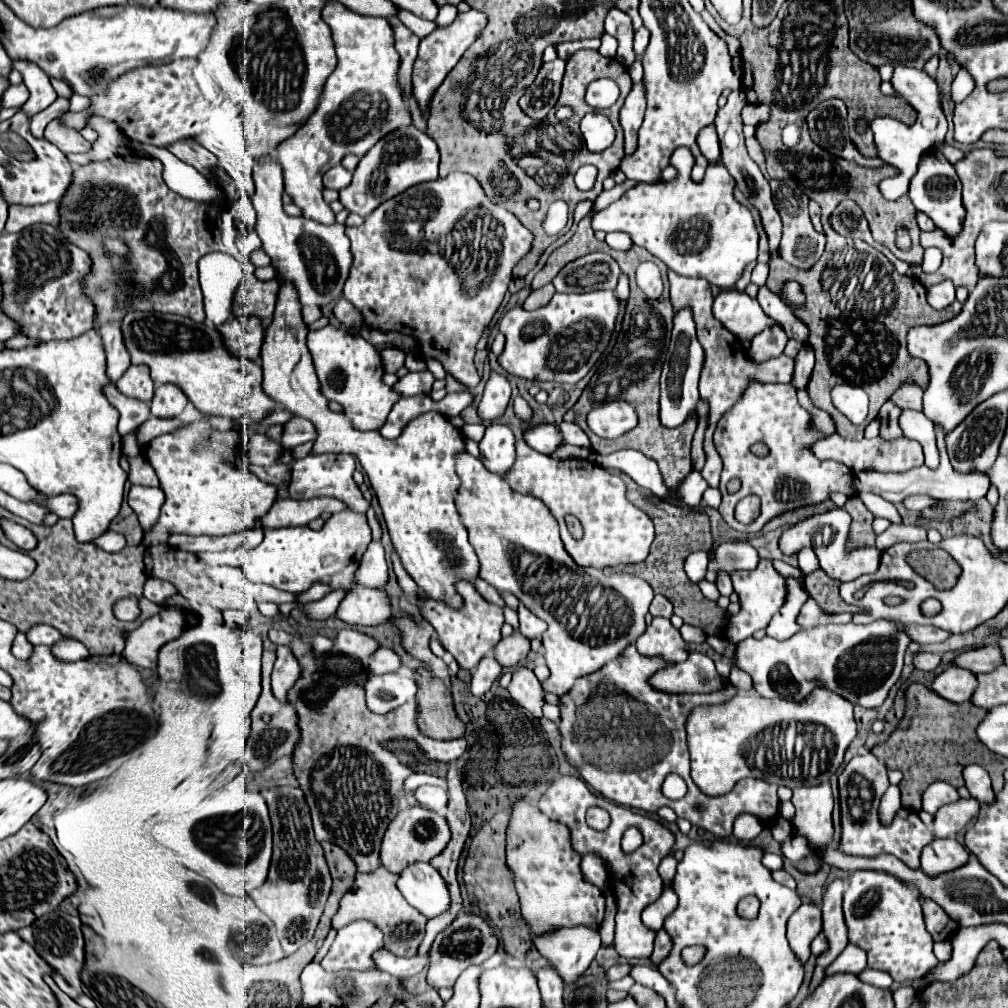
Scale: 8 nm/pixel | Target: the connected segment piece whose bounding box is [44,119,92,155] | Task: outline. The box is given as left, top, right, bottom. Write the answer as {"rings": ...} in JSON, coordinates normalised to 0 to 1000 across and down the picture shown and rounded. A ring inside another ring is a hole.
{"rings":[[[56,118],[52,122],[48,122],[48,126],[44,130],[44,136],[50,142],[54,142],[60,150],[63,150],[65,154],[67,152],[85,152],[91,146],[91,142],[81,138],[81,134],[77,130],[62,126]]]}

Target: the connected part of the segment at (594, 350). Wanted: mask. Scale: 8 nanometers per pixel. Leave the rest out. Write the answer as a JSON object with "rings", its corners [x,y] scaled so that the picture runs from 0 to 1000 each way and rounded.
{"rings":[[[611,289],[577,293],[552,291],[542,305],[532,309],[510,305],[496,318],[496,328],[502,332],[502,344],[494,358],[504,370],[518,376],[573,380],[603,344],[613,309],[615,297]]]}

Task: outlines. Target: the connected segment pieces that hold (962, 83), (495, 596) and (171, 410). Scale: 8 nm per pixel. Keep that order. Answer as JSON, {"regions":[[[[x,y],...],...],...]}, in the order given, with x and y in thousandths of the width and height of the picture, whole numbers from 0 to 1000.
{"regions":[[[[952,68],[948,78],[944,80],[944,100],[946,102],[956,100],[964,92],[964,88],[966,88],[966,78],[960,74],[958,68]]],[[[472,574],[472,576],[470,576],[470,582],[472,582],[472,586],[474,586],[482,596],[486,596],[486,598],[490,598],[490,600],[494,600],[494,602],[500,602],[498,590],[496,590],[488,580],[484,580],[484,578],[478,576],[478,574]]],[[[163,380],[155,384],[153,394],[149,398],[153,414],[177,414],[187,400],[183,388],[171,380]]]]}

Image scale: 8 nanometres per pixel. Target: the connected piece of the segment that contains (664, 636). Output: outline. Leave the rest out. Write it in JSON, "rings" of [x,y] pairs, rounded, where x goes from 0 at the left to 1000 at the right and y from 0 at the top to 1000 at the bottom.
{"rings":[[[649,612],[641,622],[637,632],[631,634],[631,642],[637,650],[655,650],[667,658],[677,658],[683,654],[683,638],[675,632],[675,626],[665,618],[665,614]]]}

